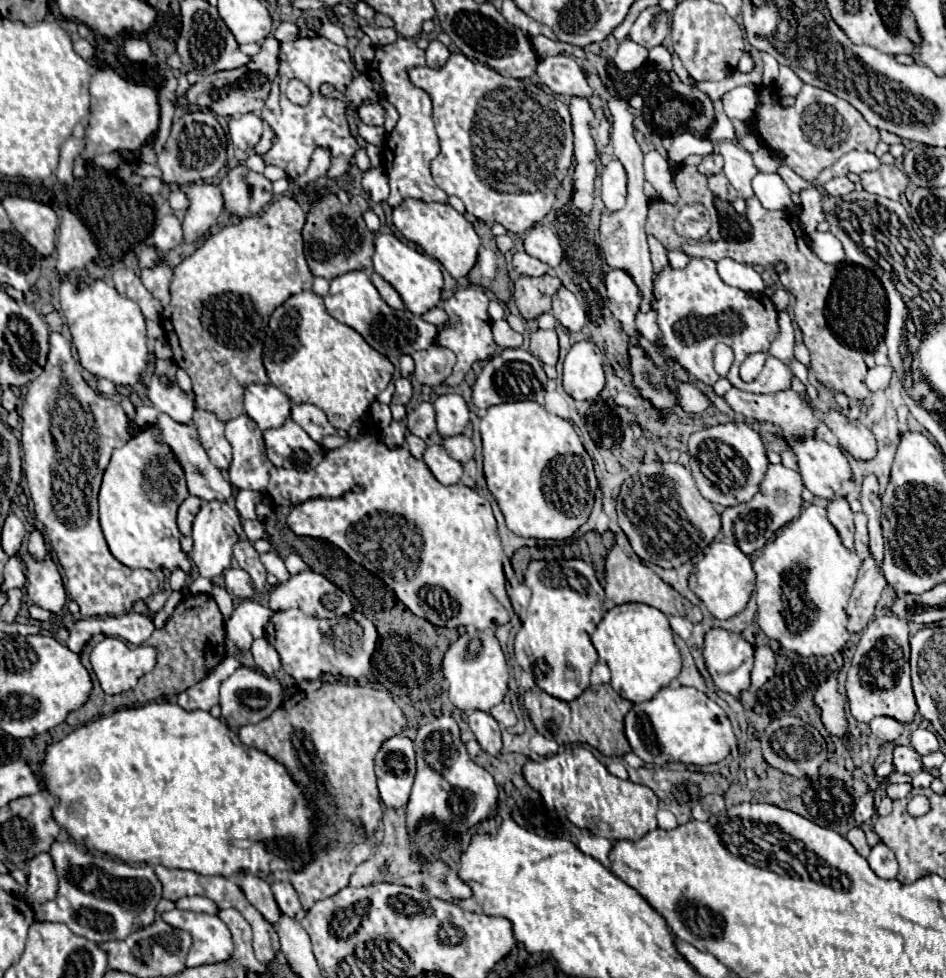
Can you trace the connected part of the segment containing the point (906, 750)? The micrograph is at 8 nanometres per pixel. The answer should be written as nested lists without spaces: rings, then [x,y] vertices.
[[[898,745],[894,749],[894,767],[896,767],[896,771],[906,773],[906,775],[920,773],[922,771],[922,757],[916,753],[914,747]]]

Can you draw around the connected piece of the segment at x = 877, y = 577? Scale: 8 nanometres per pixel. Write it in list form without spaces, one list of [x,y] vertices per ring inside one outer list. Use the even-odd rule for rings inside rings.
[[[870,555],[864,559],[860,573],[858,573],[858,581],[854,585],[852,597],[848,601],[846,613],[848,613],[848,631],[850,633],[858,633],[866,627],[866,623],[872,619],[874,615],[874,607],[880,599],[882,589],[886,587],[886,579],[880,571],[878,561]]]

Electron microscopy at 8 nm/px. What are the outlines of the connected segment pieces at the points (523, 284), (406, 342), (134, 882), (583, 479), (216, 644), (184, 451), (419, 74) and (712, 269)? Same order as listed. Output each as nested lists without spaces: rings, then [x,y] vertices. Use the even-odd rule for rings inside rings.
[[[554,275],[520,277],[514,283],[514,299],[524,319],[536,319],[550,311],[550,299],[560,287],[560,279]]]
[[[350,271],[340,277],[334,277],[330,281],[330,291],[324,297],[324,305],[334,319],[358,331],[368,341],[368,345],[372,345],[378,353],[386,355],[392,363],[398,363],[398,357],[404,353],[412,355],[414,351],[430,347],[432,337],[436,337],[436,329],[440,329],[422,321],[410,311],[404,313],[388,307],[364,271]]]
[[[54,841],[50,855],[56,865],[60,889],[54,901],[38,907],[36,921],[66,923],[76,935],[88,937],[94,943],[104,943],[120,937],[128,937],[136,929],[150,925],[156,915],[156,903],[162,899],[160,881],[150,871],[150,865],[138,865],[138,869],[108,859],[102,853],[90,853],[78,849],[72,841]]]
[[[514,401],[494,405],[480,421],[482,435],[483,472],[490,493],[496,497],[506,525],[520,537],[536,539],[568,539],[576,529],[586,523],[594,505],[594,491],[598,489],[592,459],[586,453],[580,437],[570,421],[548,413],[534,401]]]
[[[188,595],[184,597],[178,607],[174,609],[172,617],[168,619],[164,629],[158,629],[152,633],[152,637],[144,643],[156,649],[156,667],[140,677],[138,685],[132,691],[126,691],[118,697],[108,697],[102,691],[92,691],[90,699],[76,711],[72,711],[66,719],[68,725],[84,725],[96,717],[108,715],[120,707],[134,707],[134,705],[144,705],[152,699],[158,697],[168,697],[168,695],[180,695],[188,687],[196,685],[202,681],[218,663],[224,659],[224,621],[222,613],[212,599],[212,595]]]
[[[164,413],[158,415],[158,421],[156,423],[160,425],[162,441],[170,445],[170,449],[176,453],[176,457],[180,457],[180,465],[184,465],[184,473],[186,473],[190,495],[196,495],[196,497],[200,497],[204,501],[212,501],[212,499],[226,501],[226,499],[230,499],[230,483],[224,479],[222,471],[216,469],[210,463],[210,459],[208,459],[208,455],[206,455],[206,451],[204,451],[204,447],[200,443],[200,437],[196,433],[196,427],[194,425],[176,423],[168,415],[164,415]]]
[[[450,53],[448,61],[440,67],[440,69],[432,69],[428,65],[424,67],[412,67],[408,71],[408,77],[412,81],[414,87],[422,89],[428,93],[430,101],[432,101],[432,121],[436,125],[436,133],[440,139],[440,155],[432,161],[430,169],[432,169],[432,177],[436,181],[436,185],[446,193],[446,195],[456,195],[464,201],[466,211],[470,215],[474,215],[476,219],[484,221],[486,225],[494,225],[500,223],[506,227],[506,231],[512,231],[516,235],[526,233],[532,225],[536,225],[538,221],[542,221],[548,213],[544,213],[544,197],[554,197],[560,181],[566,177],[570,165],[572,165],[572,125],[570,125],[570,113],[568,113],[568,105],[554,99],[552,93],[544,93],[538,85],[520,81],[520,79],[510,79],[510,77],[502,77],[500,73],[496,73],[494,69],[490,69],[484,63],[478,61],[470,61],[468,57],[464,57],[462,53]]]
[[[690,259],[684,269],[672,269],[670,265],[666,265],[654,277],[654,309],[658,313],[662,343],[676,357],[676,361],[698,381],[712,387],[720,379],[712,365],[712,349],[716,343],[726,343],[734,349],[736,355],[726,375],[726,379],[734,387],[748,393],[778,393],[790,389],[794,379],[790,365],[772,355],[766,357],[764,369],[756,381],[744,383],[740,379],[740,363],[752,353],[768,353],[772,341],[778,337],[778,311],[768,295],[756,293],[754,299],[752,293],[726,285],[720,279],[714,261]]]

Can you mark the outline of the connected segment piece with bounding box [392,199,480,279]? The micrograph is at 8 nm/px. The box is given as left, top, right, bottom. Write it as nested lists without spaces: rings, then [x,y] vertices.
[[[404,199],[392,211],[392,223],[408,241],[420,245],[430,257],[438,259],[454,279],[466,277],[468,271],[474,267],[480,239],[472,229],[472,225],[464,219],[464,215],[460,215],[452,205],[426,203],[420,199]]]

